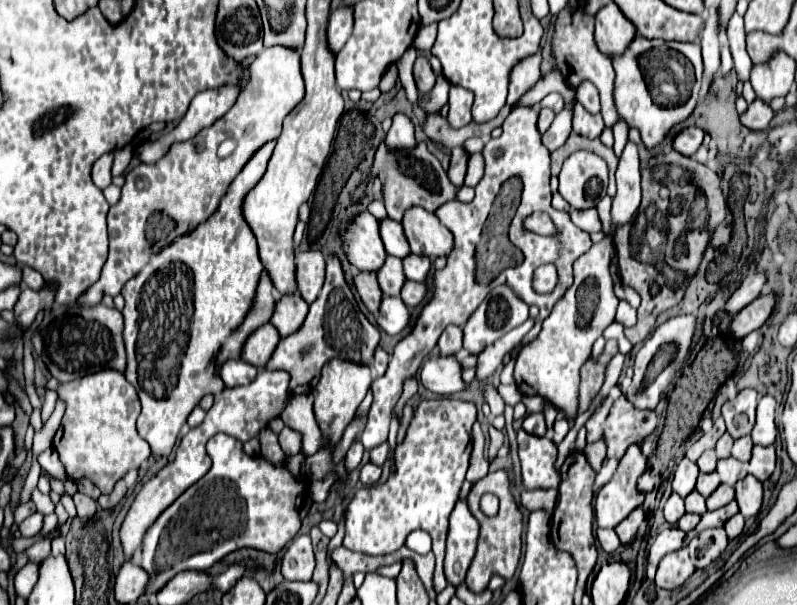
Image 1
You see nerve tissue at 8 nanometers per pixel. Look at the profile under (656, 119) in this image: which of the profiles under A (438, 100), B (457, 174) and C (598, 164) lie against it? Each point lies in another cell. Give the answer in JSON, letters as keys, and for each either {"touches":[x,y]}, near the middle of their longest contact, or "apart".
{"A":"apart","B":"apart","C":"apart"}

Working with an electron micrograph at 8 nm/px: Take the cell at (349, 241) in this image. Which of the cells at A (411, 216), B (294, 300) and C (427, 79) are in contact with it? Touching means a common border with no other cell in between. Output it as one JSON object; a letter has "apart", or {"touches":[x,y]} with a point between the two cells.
{"A":"apart","B":"apart","C":"apart"}

